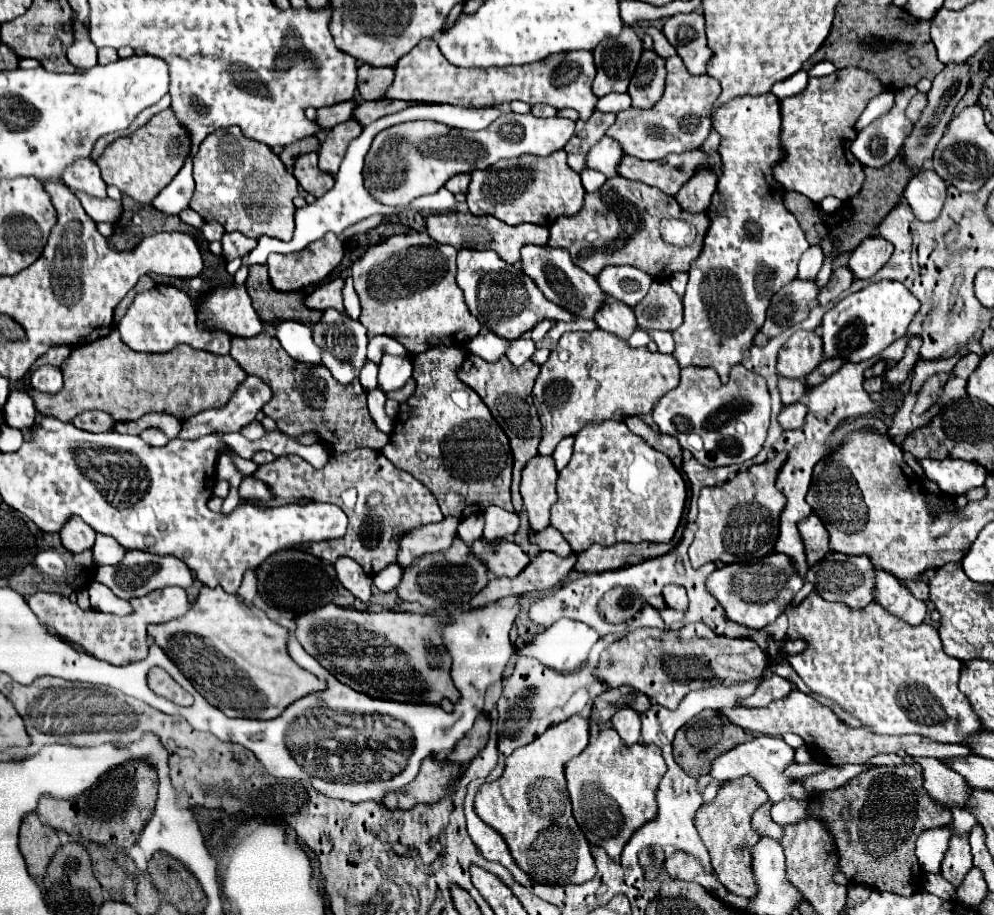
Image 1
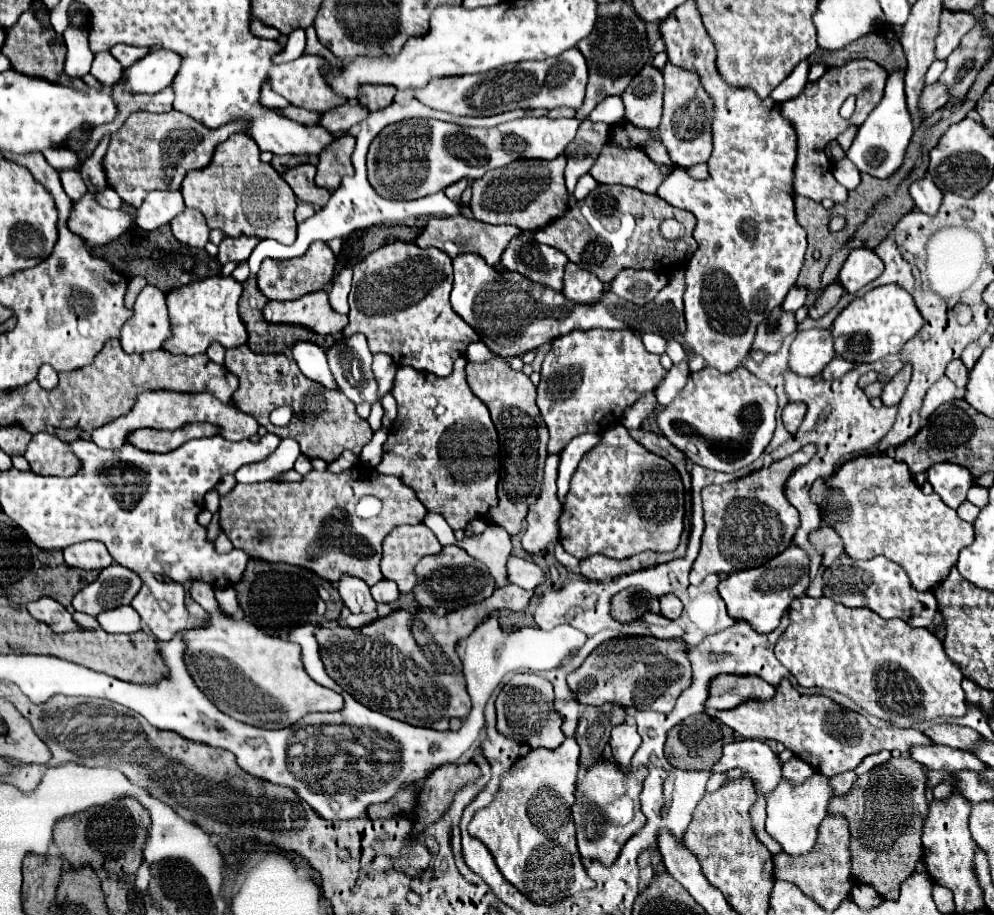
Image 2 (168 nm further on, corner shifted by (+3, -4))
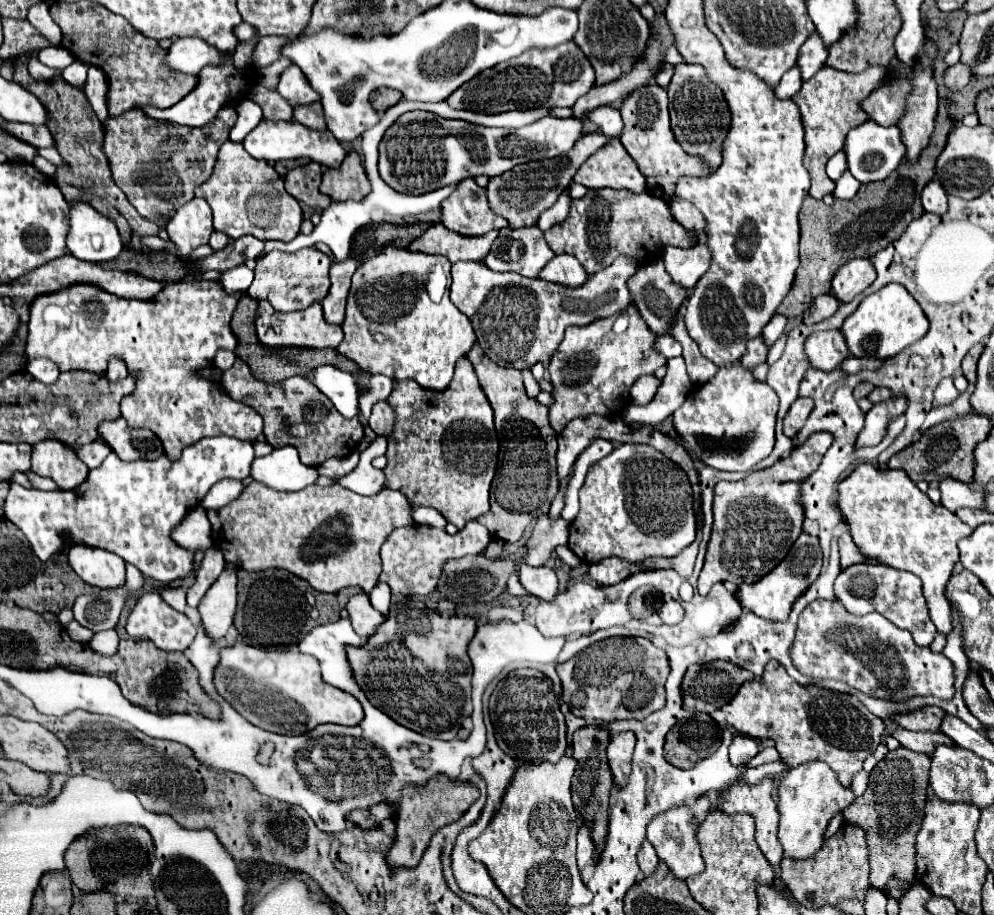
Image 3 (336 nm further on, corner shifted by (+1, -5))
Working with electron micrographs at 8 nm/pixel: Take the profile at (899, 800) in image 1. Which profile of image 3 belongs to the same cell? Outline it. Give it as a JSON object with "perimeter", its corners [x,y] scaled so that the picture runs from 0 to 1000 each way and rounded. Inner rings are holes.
{"perimeter":[[[903,817],[891,824],[875,844],[875,857],[865,872],[847,885],[853,901],[863,901],[871,909],[875,966],[891,973],[895,960],[915,964],[922,960],[922,911],[930,894],[935,859],[936,826]]]}

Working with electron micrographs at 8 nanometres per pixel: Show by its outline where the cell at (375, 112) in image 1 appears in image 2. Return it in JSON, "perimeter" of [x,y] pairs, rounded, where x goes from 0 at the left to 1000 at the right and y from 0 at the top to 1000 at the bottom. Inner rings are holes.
{"perimeter":[[[346,113],[346,115],[340,115],[340,117],[324,123],[320,137],[330,141],[332,145],[346,145],[354,137],[368,130],[368,126],[370,126],[370,119],[362,117],[360,113]]]}

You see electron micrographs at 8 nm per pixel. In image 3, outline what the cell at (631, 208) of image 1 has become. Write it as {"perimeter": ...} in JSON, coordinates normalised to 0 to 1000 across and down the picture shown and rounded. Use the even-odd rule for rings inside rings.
{"perimeter":[[[614,205],[594,208],[588,216],[577,219],[573,236],[565,245],[547,254],[547,260],[557,278],[579,280],[592,299],[612,293],[622,280],[634,280],[642,291],[648,291],[652,282],[654,286],[662,284],[670,269],[696,271],[702,267],[698,251],[686,249],[666,216],[656,214],[654,210],[638,212],[634,208]]]}

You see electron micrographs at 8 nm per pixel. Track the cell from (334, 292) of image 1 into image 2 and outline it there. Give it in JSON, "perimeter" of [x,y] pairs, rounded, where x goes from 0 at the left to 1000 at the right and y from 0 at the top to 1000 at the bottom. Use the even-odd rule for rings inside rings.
{"perimeter":[[[328,318],[306,322],[300,329],[270,329],[264,344],[270,353],[302,355],[320,366],[338,366],[350,353],[348,344],[334,340]]]}

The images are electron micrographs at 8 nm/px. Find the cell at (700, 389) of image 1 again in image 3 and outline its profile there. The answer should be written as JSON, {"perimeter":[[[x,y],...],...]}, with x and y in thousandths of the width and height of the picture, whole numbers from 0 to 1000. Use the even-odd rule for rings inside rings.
{"perimeter":[[[738,398],[724,402],[718,415],[698,422],[682,450],[678,450],[678,470],[694,496],[720,514],[755,516],[779,490],[779,463],[783,433],[771,420],[763,417],[755,404]]]}

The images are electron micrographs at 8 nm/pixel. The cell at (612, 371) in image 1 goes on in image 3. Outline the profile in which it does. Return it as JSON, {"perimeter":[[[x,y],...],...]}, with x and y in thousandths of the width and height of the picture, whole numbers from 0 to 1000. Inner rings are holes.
{"perimeter":[[[634,334],[634,356],[628,365],[618,365],[616,354],[618,345],[600,350],[592,356],[569,358],[567,372],[553,391],[551,407],[557,439],[551,444],[551,455],[559,474],[563,474],[573,459],[590,457],[598,450],[618,457],[620,446],[620,455],[624,455],[634,444],[636,420],[644,411],[658,409],[670,398],[670,391],[656,380],[660,365],[646,350],[640,334]]]}

